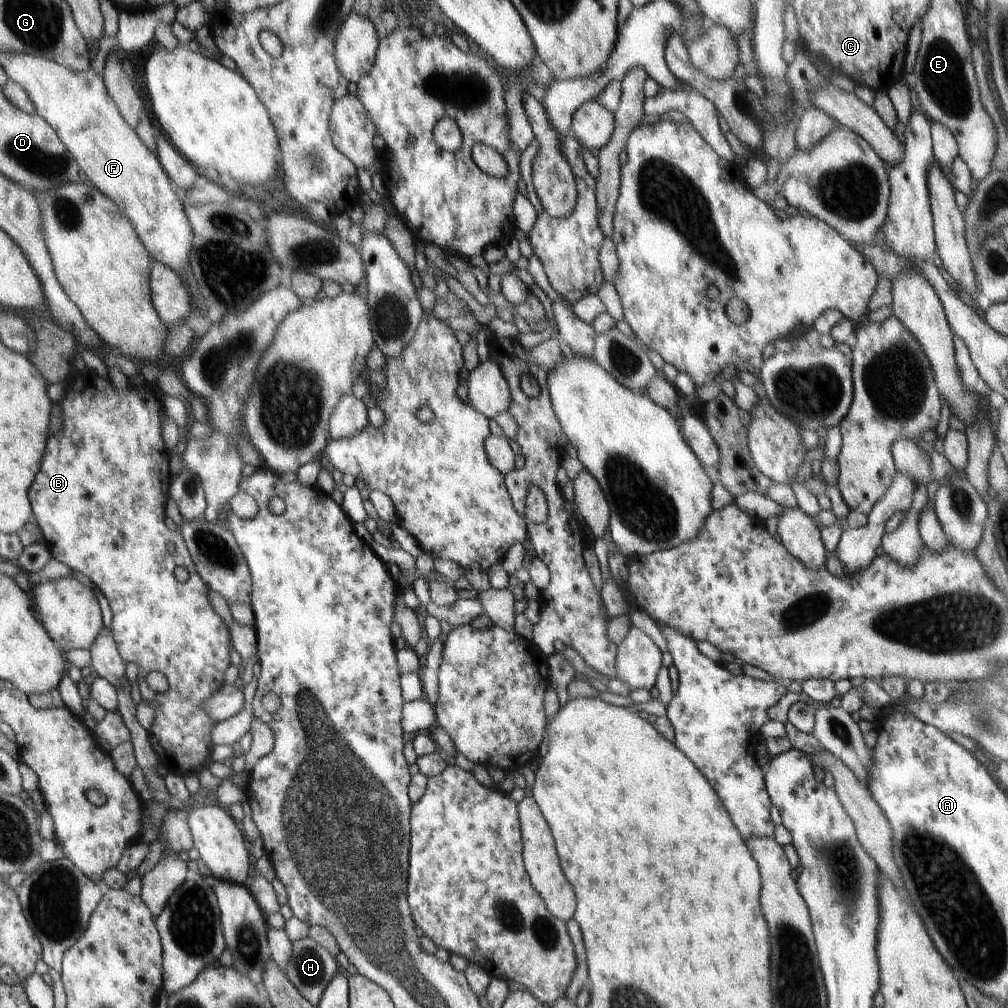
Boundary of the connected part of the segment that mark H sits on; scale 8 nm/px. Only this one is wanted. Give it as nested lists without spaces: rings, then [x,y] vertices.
[[[309,936],[293,942],[293,953],[283,971],[302,996],[317,1006],[328,983],[338,973],[336,958]]]

